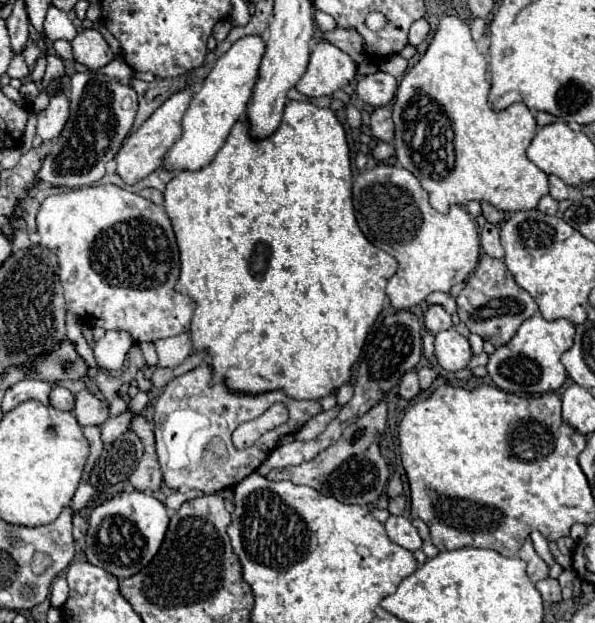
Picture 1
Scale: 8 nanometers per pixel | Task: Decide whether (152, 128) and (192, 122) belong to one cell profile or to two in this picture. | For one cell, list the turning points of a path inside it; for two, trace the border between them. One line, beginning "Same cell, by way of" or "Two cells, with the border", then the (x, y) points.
Two cells, with the border (161, 167), (164, 154), (181, 136), (182, 118), (188, 109), (194, 90)

